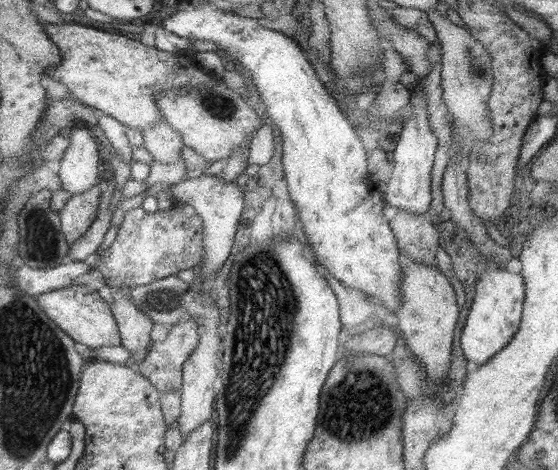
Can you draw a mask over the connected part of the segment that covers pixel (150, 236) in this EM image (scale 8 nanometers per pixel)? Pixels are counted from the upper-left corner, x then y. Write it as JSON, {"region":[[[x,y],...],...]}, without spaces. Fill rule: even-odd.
{"region":[[[189,205],[173,206],[172,209],[154,213],[145,212],[142,206],[138,206],[125,213],[117,238],[107,252],[98,249],[90,260],[90,266],[93,271],[103,275],[105,283],[114,291],[121,287],[144,286],[175,276],[183,269],[195,270],[199,267],[204,255],[203,236],[203,219]]]}

